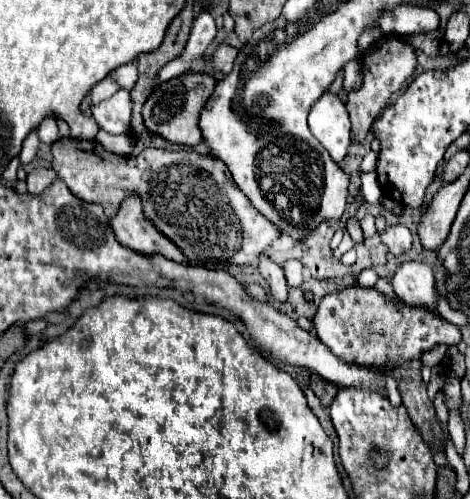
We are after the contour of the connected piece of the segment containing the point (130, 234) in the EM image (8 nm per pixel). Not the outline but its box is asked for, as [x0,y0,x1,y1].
[111,196,187,264]

